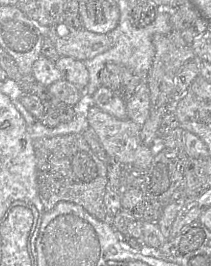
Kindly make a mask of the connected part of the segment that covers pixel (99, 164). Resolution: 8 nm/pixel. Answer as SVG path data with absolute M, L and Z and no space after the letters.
M69 133L33 140L36 156L38 191L44 210L50 211L60 201L82 206L92 216L108 221L104 195L108 186L105 163L96 156L83 134Z

